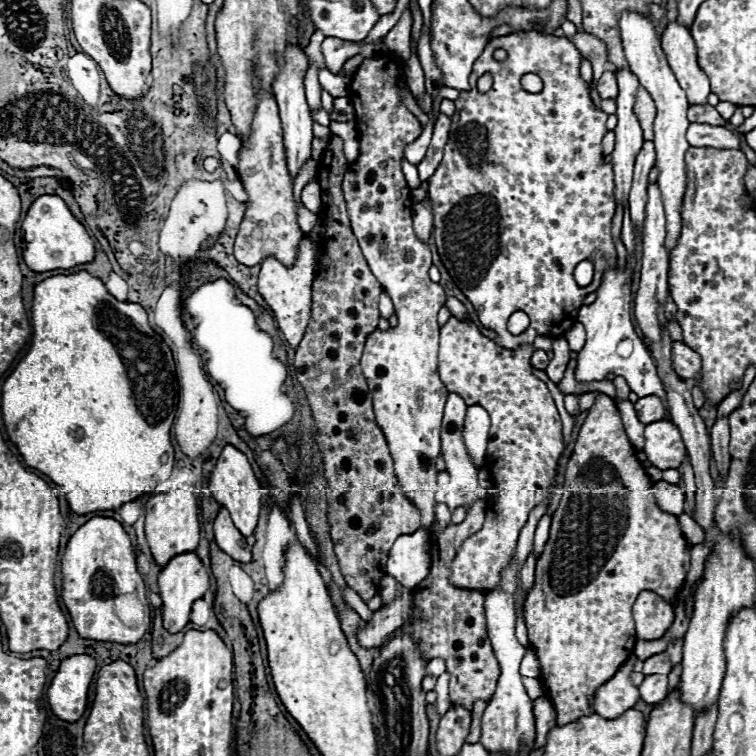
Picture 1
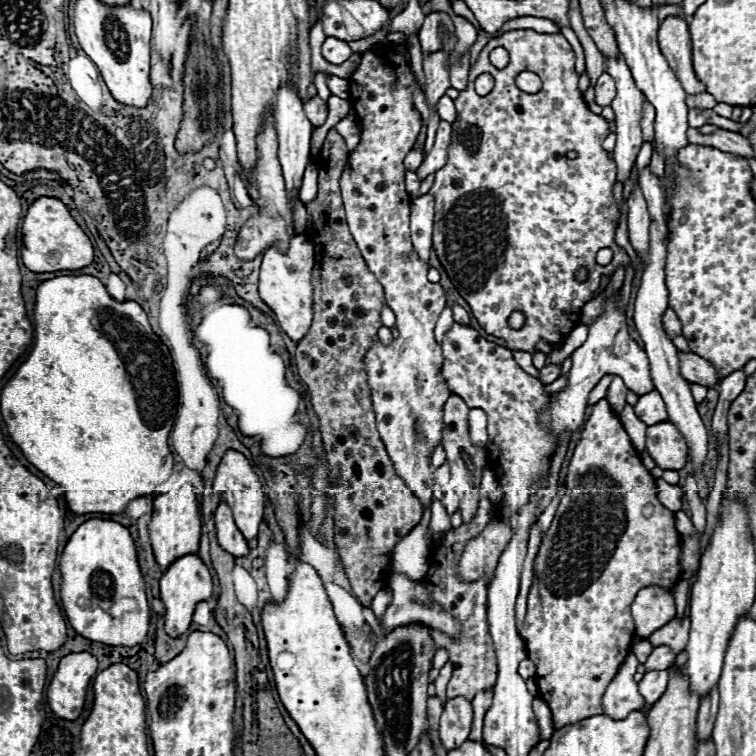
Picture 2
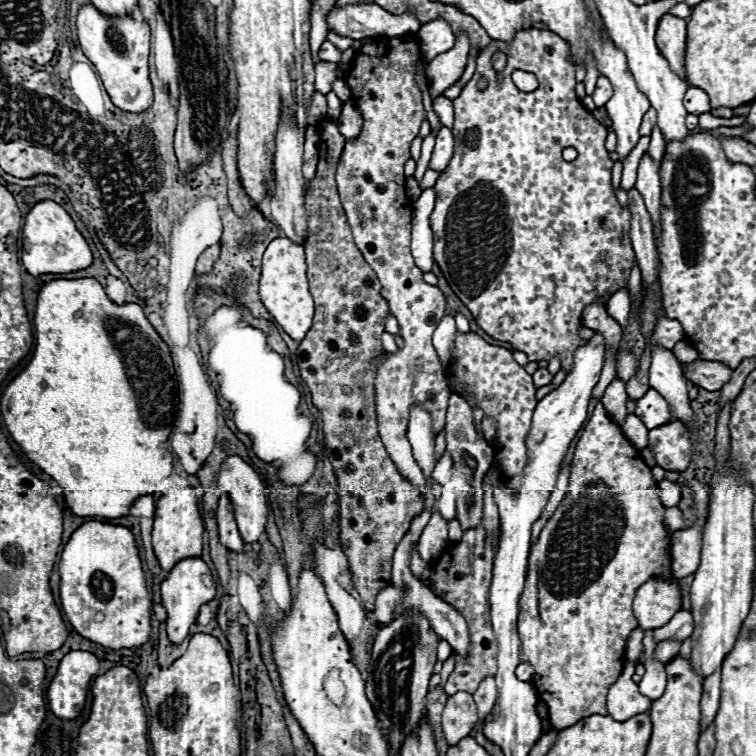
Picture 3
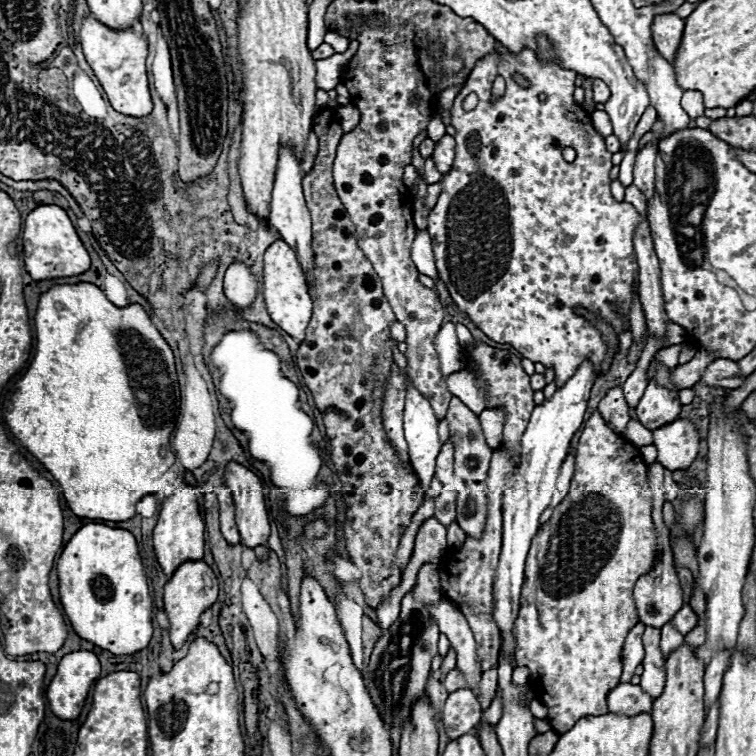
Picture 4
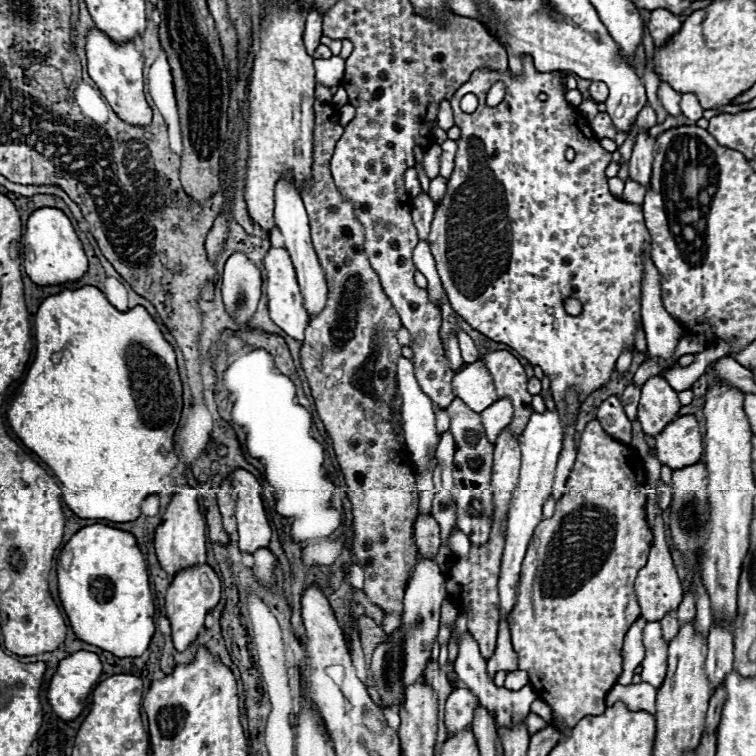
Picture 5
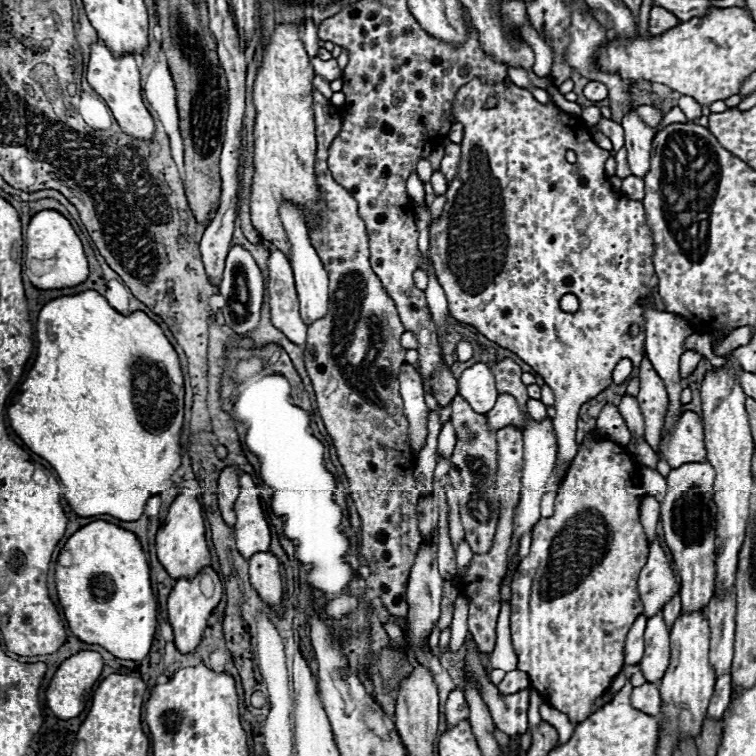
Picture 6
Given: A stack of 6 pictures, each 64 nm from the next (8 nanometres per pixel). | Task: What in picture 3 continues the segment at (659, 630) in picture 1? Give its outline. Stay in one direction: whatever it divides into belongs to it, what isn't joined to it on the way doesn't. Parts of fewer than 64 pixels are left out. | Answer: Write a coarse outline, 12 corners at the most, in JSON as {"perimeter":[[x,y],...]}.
{"perimeter":[[674,576],[644,582],[634,596],[642,630],[680,610]]}

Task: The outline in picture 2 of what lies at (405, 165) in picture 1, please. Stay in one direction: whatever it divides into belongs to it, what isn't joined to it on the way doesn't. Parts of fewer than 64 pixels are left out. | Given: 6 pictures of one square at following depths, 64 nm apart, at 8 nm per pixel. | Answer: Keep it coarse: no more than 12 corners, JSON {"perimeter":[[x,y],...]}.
{"perimeter":[[406,172],[406,190],[416,200],[420,180],[416,172]]}

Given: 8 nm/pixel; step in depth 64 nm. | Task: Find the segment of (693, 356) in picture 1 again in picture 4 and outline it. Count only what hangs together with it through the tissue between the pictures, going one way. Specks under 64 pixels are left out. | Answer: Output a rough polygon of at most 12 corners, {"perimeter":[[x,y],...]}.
{"perimeter":[[714,360],[702,374],[706,386],[740,388],[738,362]]}

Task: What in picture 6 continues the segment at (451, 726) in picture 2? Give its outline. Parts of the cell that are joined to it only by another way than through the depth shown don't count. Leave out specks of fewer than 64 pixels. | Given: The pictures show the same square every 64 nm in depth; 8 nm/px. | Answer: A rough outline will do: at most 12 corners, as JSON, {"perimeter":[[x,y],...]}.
{"perimeter":[[462,688],[452,690],[446,702],[446,720],[454,726],[468,720]]}

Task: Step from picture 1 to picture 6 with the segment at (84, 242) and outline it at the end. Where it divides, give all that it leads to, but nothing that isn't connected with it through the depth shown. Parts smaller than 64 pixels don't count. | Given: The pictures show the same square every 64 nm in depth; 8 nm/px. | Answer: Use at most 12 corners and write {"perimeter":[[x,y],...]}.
{"perimeter":[[32,216],[24,272],[40,290],[74,288],[88,260],[72,224]]}

